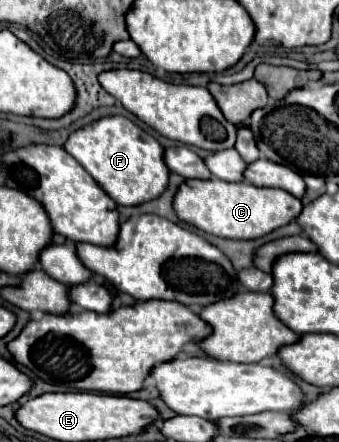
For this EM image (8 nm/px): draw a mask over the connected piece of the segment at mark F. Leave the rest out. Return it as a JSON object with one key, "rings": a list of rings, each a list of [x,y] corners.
{"rings":[[[121,115],[101,117],[73,131],[63,149],[83,165],[83,169],[105,189],[117,205],[139,205],[163,193],[169,179],[169,169],[163,163],[161,143],[145,133],[139,125]]]}

